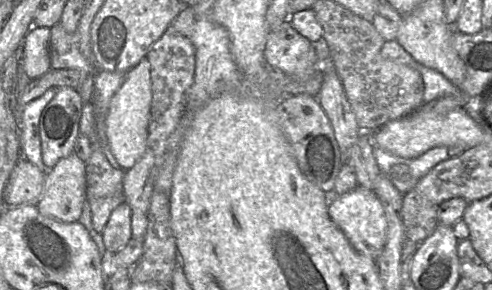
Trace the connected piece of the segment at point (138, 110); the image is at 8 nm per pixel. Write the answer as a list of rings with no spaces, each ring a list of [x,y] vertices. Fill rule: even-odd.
[[[146,56],[124,74],[123,83],[112,97],[109,106],[105,133],[112,154],[124,170],[132,168],[146,150],[151,103],[151,67]]]

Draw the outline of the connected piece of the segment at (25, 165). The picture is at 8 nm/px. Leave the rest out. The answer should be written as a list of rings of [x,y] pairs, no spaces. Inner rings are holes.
[[[21,157],[15,164],[3,192],[7,207],[39,202],[44,189],[47,172]]]

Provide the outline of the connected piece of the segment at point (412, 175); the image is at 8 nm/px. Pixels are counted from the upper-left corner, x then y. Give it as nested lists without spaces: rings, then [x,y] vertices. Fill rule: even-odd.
[[[374,146],[375,160],[381,170],[403,194],[413,190],[420,179],[450,156],[446,146],[434,147],[417,158],[407,159]]]

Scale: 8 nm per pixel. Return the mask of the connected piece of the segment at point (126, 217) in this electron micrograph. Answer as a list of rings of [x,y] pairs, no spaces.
[[[129,204],[119,205],[110,215],[102,233],[106,250],[118,252],[132,238],[132,209]]]

